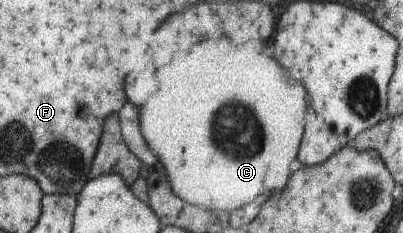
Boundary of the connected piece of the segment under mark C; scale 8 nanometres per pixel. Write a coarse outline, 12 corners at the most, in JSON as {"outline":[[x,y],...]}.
{"outline":[[262,41],[156,71],[140,131],[217,215],[282,191],[308,90]]}

